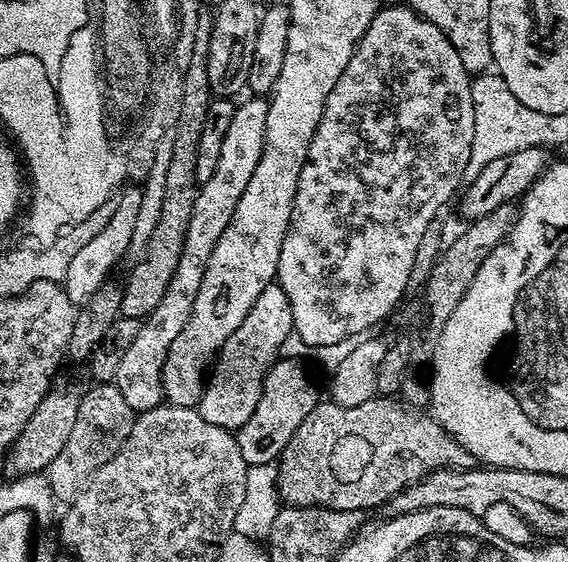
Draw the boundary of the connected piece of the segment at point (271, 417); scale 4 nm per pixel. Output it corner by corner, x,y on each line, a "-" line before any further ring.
287,356
281,357
270,368
262,384
262,396
258,396
258,408
250,415
250,420
235,431
238,452
248,466
270,466
279,459
280,453
290,444
290,436
298,432
298,424
314,412
322,394
316,391
316,382
308,375
308,370
300,362
291,362

